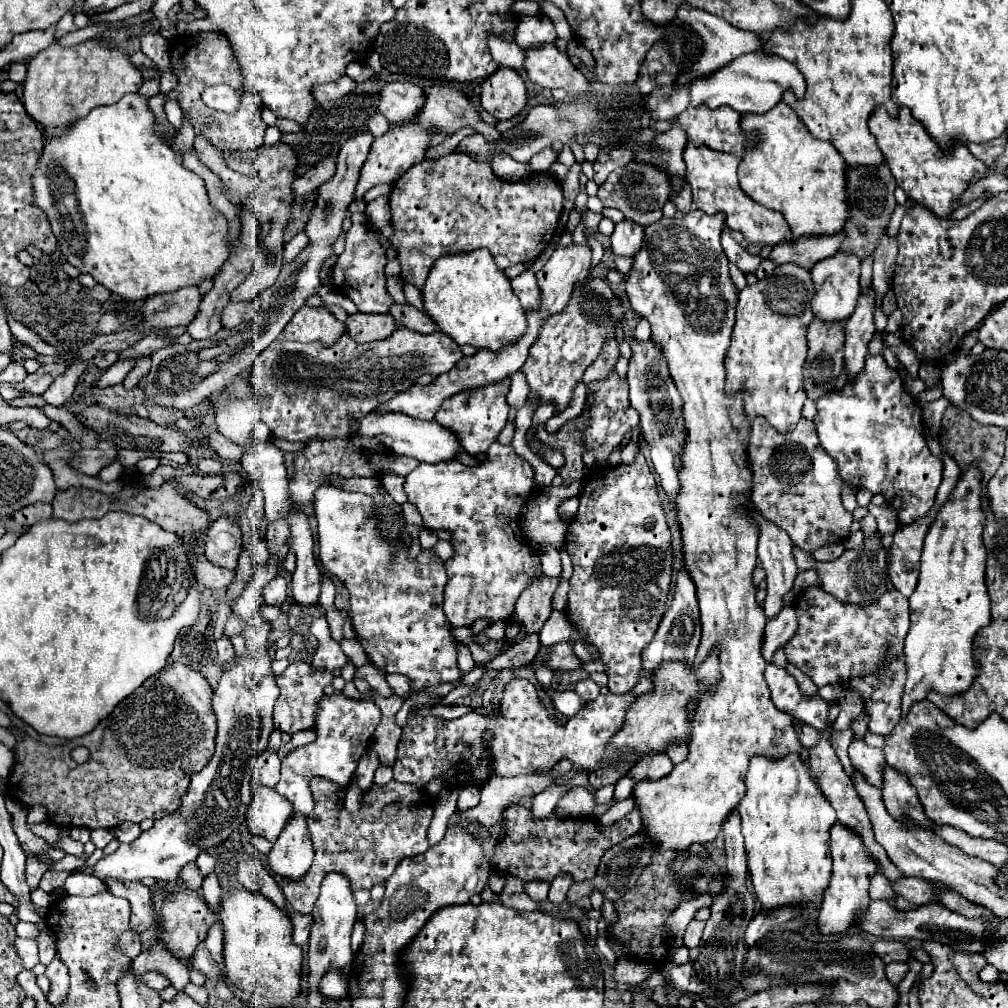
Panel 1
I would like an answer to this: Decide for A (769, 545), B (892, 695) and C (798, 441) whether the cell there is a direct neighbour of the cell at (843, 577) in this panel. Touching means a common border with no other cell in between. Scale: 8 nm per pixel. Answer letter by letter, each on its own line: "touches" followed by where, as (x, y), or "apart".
A: touches (795, 560)
B: touches (847, 602)
C: touches (802, 550)

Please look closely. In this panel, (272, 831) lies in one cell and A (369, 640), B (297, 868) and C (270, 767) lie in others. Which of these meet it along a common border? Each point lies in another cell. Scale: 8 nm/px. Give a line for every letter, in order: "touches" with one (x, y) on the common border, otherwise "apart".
A: apart
B: touches (283, 826)
C: touches (265, 785)

